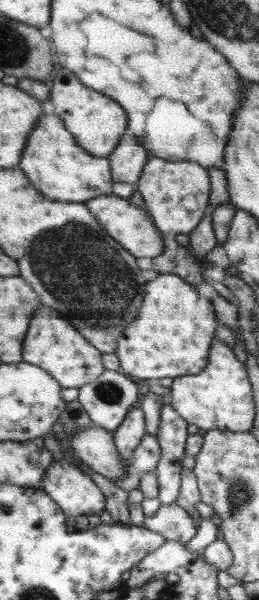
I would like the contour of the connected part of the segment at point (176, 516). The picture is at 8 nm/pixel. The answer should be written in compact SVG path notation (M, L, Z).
M174 502L162 505L154 516L145 518L143 527L157 532L166 540L186 544L194 538L198 526L194 526L191 515Z

